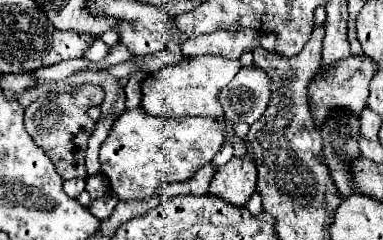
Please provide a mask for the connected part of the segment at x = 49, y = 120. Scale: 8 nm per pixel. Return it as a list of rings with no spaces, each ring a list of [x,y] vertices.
[[[83,85],[83,87],[73,87],[73,93],[53,93],[47,95],[35,103],[31,103],[25,109],[25,129],[33,137],[33,141],[49,155],[51,163],[55,165],[57,173],[63,179],[75,179],[87,177],[85,169],[85,149],[87,149],[87,139],[93,133],[95,121],[89,119],[87,111],[93,105],[99,105],[103,101],[103,91],[95,85]]]

